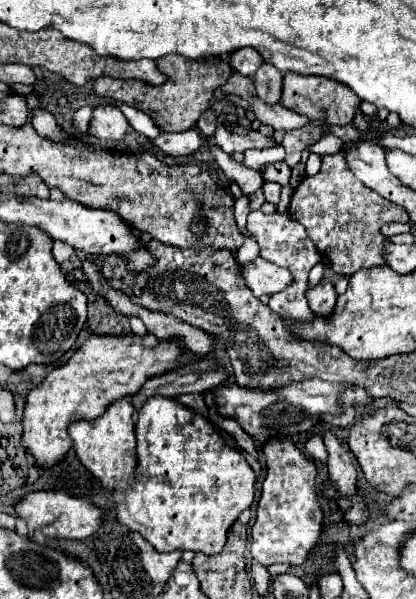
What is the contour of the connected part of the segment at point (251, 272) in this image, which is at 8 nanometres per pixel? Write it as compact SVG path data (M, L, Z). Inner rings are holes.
M262 257L248 265L242 265L240 271L254 297L262 297L264 293L278 293L294 281L292 273L286 267L278 267Z

